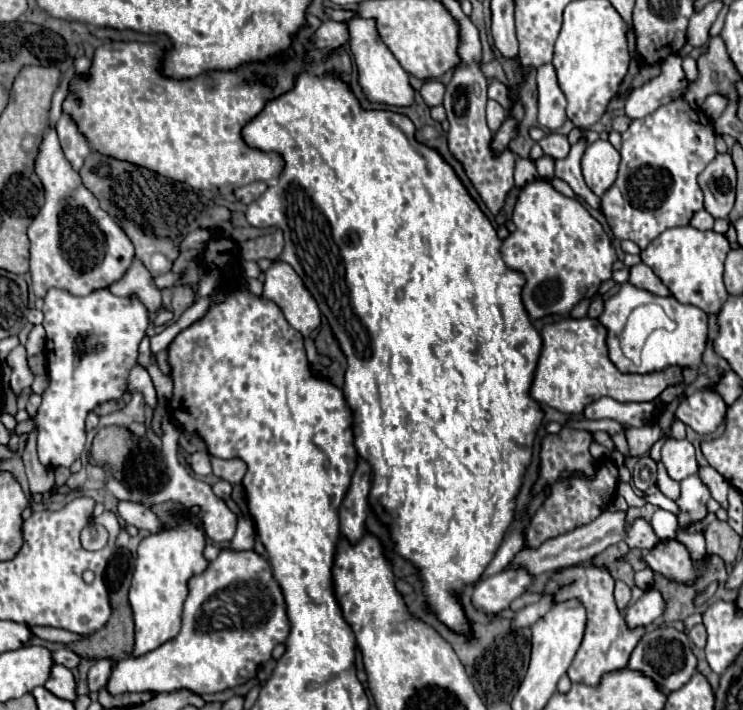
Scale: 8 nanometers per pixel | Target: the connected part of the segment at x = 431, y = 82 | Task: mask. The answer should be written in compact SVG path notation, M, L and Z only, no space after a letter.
M427 79L421 87L421 97L423 101L429 105L429 107L435 107L435 105L441 105L443 103L443 97L445 93L445 85L437 79Z

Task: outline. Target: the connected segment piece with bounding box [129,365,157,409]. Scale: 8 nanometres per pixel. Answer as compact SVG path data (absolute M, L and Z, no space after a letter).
M137 365L133 367L131 375L129 375L129 391L141 391L145 395L145 401L151 409L157 407L157 397L155 397L155 389L153 389L153 383L151 383L151 377L147 373L145 367Z

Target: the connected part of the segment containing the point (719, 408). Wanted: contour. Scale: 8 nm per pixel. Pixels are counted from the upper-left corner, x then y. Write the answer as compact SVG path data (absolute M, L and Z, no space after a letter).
M703 387L677 407L675 417L681 419L687 427L695 429L699 435L707 435L721 425L721 421L725 419L725 411L727 405L723 397L709 387Z

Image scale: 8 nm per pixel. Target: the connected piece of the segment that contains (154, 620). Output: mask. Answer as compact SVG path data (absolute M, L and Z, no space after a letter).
M199 507L175 509L171 511L171 517L175 519L173 525L147 535L137 547L137 563L129 591L129 603L135 617L133 655L153 651L179 633L181 611L187 599L187 581L193 575L201 575L209 567L209 561L203 555L205 533L201 527Z

